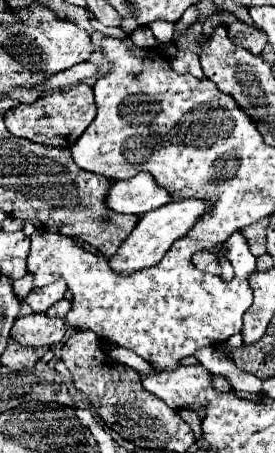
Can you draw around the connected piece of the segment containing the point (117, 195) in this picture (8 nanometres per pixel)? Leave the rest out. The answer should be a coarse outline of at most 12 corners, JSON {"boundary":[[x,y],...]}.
{"boundary":[[149,174],[113,182],[107,206],[145,214],[173,198]]}

